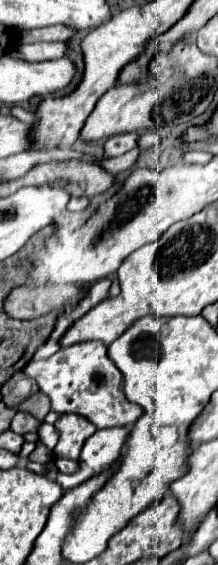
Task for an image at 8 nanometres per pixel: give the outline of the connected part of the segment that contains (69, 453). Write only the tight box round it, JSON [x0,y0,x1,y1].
[53,413,97,461]

